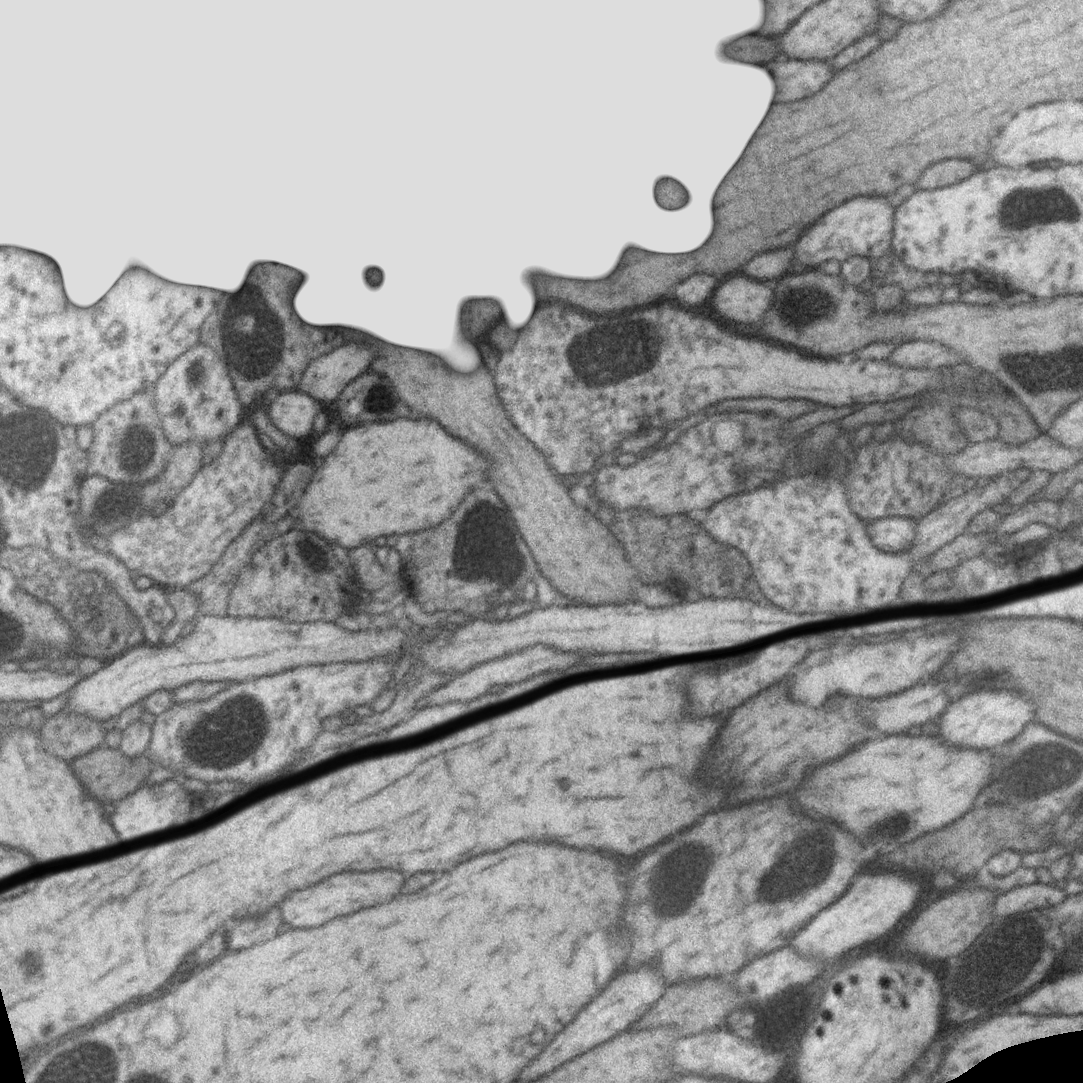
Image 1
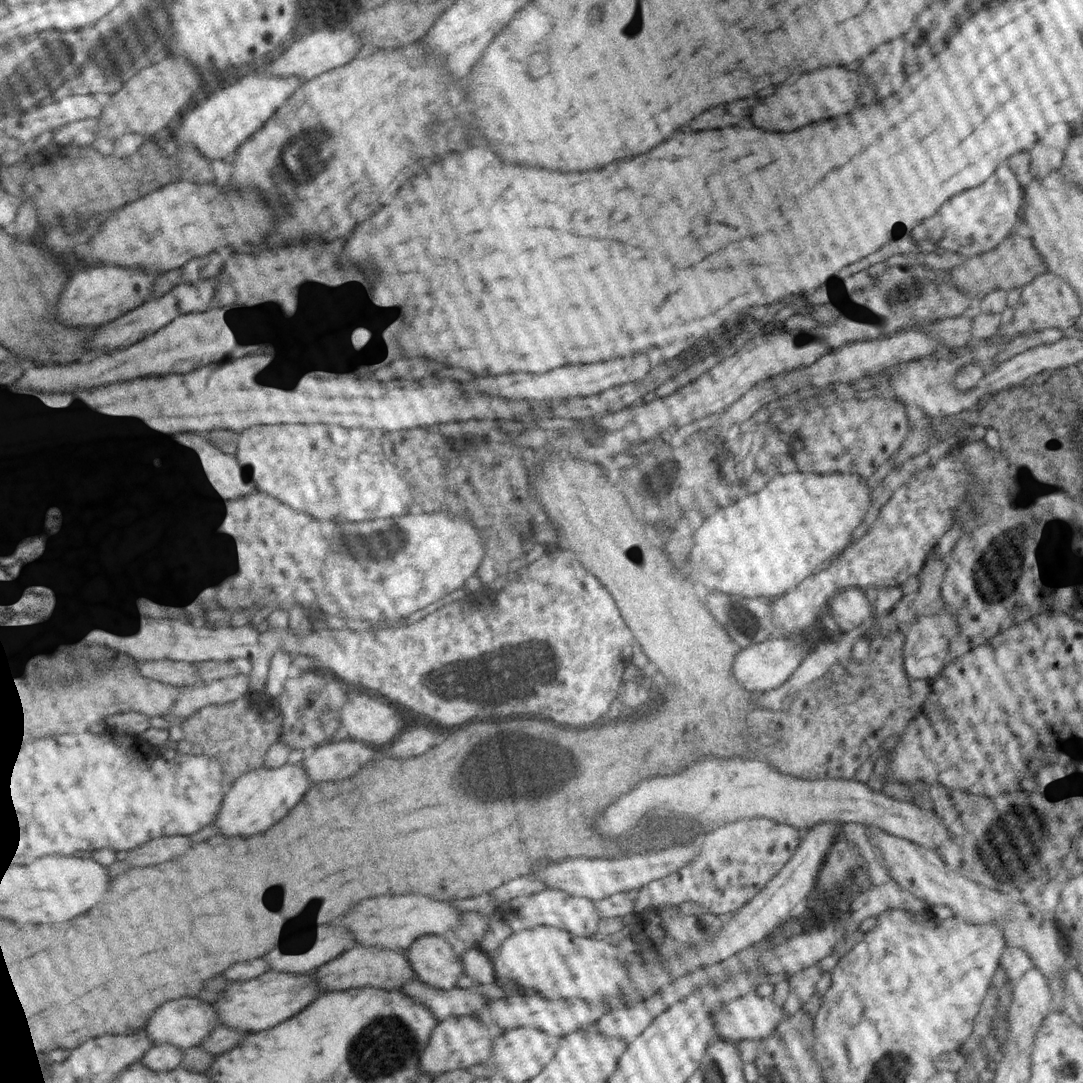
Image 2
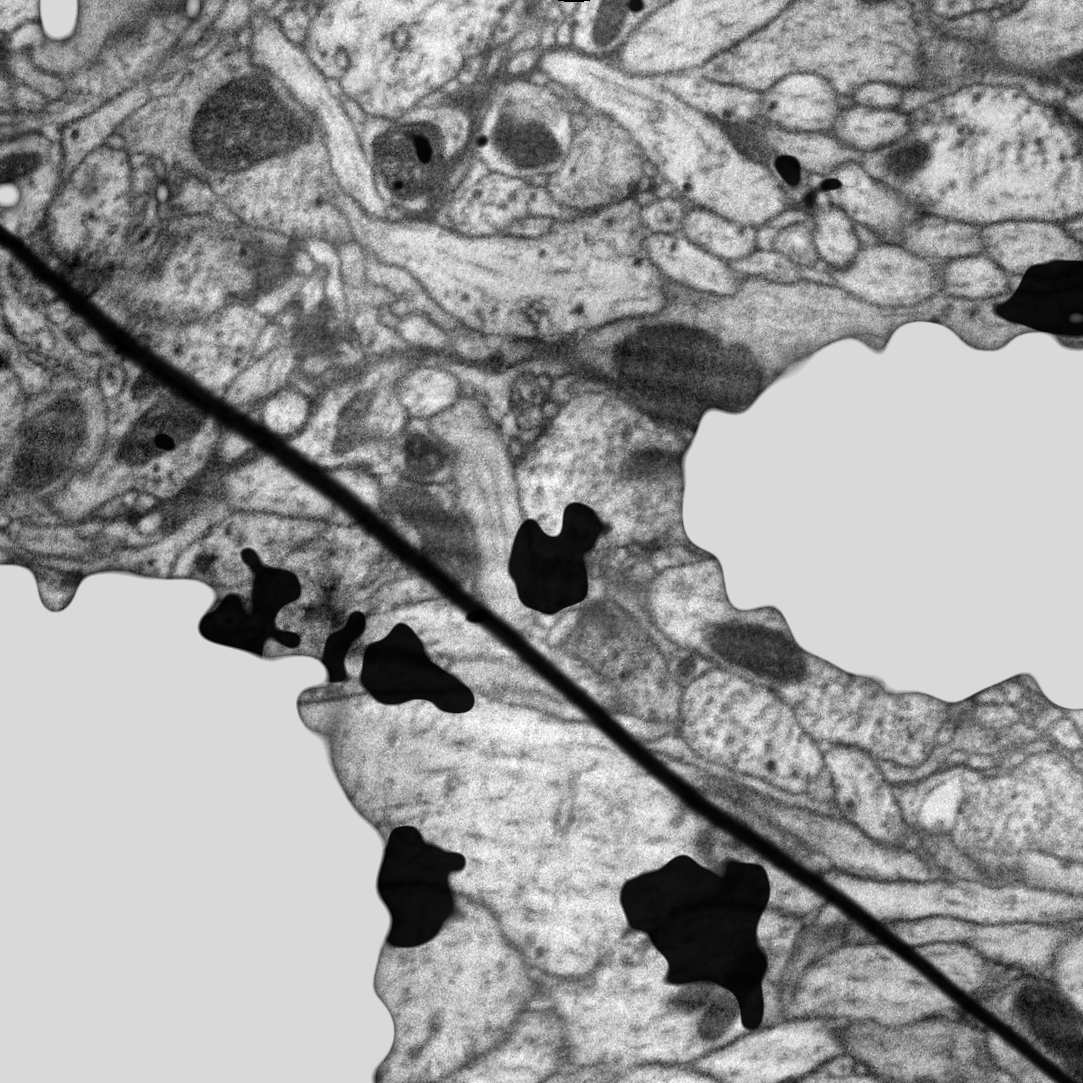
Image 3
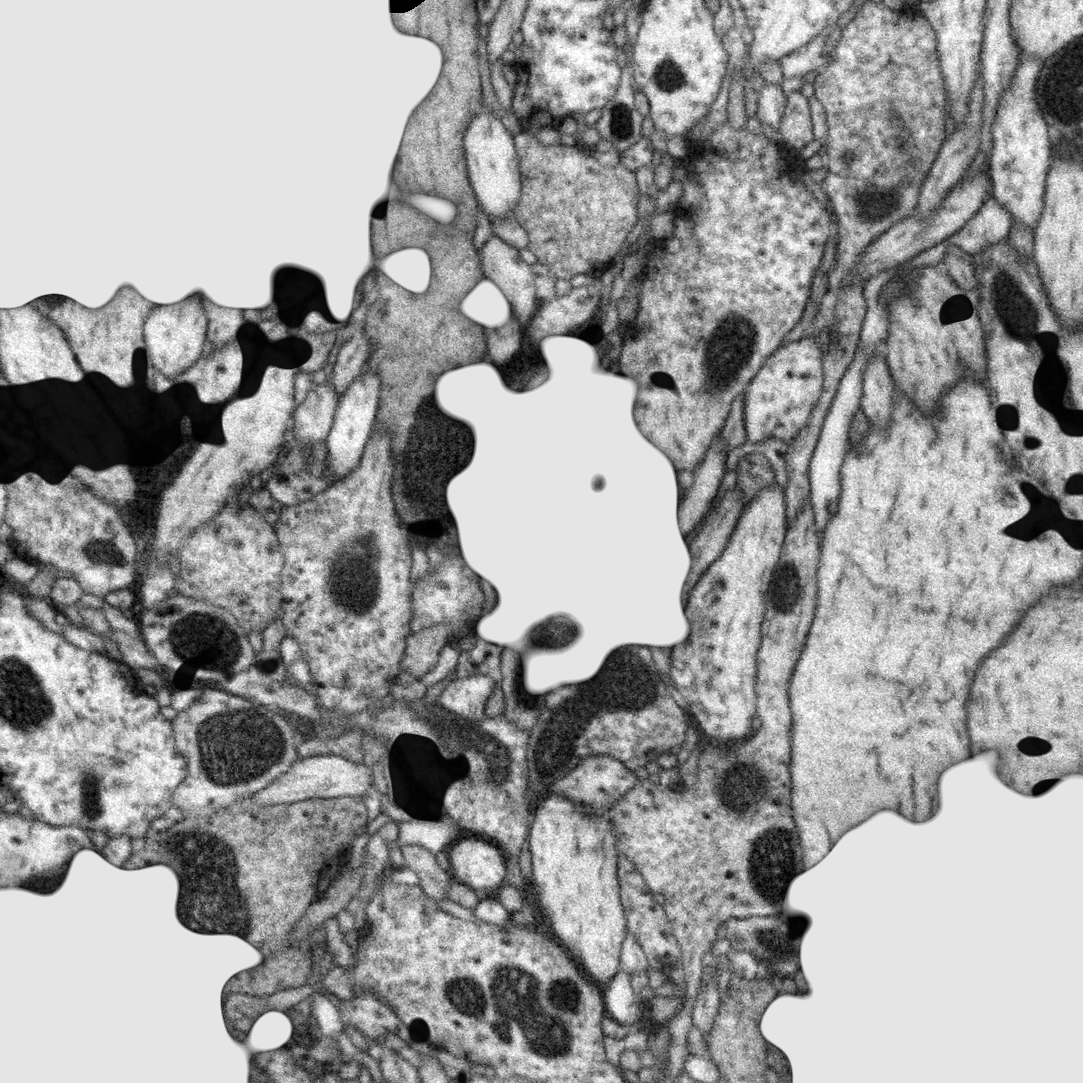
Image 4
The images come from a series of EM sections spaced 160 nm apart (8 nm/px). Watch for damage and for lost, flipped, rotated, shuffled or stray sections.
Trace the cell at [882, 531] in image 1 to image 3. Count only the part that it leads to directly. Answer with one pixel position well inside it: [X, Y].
[862, 796]

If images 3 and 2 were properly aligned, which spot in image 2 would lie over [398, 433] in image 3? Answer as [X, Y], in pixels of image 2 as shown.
[752, 628]

